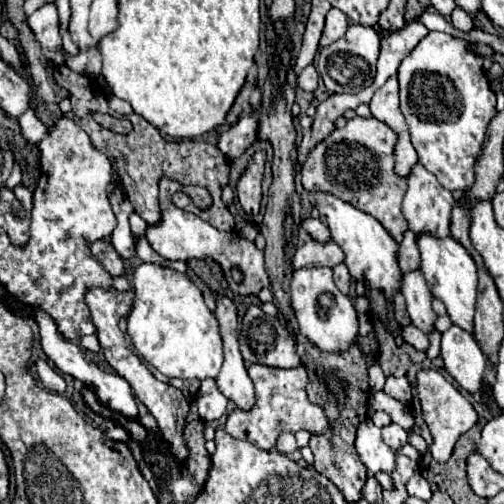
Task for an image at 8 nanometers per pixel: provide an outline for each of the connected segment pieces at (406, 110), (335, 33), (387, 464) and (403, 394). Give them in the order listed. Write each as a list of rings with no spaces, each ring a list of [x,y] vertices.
[[[431,31],[401,61],[399,87],[401,87],[401,113],[407,119],[411,143],[419,155],[419,163],[427,171],[431,171],[445,189],[467,191],[475,181],[473,165],[481,151],[485,129],[495,117],[495,93],[491,91],[489,79],[483,71],[483,59],[469,53],[465,47],[465,41],[447,33]]]
[[[331,9],[329,13],[327,13],[327,21],[325,21],[325,31],[323,31],[323,37],[321,37],[321,47],[327,47],[327,45],[331,45],[333,41],[337,41],[337,39],[341,39],[343,35],[345,35],[345,31],[347,31],[347,25],[349,25],[349,21],[347,21],[347,15],[343,13],[343,11],[339,11],[339,9]]]
[[[365,419],[357,427],[355,449],[357,449],[361,463],[367,467],[367,471],[371,473],[377,473],[377,471],[391,473],[393,471],[395,453],[383,443],[381,429],[371,419]]]
[[[405,375],[403,377],[389,377],[389,385],[385,385],[383,391],[407,407],[411,407],[411,403],[413,403],[413,389],[411,389],[411,383]]]

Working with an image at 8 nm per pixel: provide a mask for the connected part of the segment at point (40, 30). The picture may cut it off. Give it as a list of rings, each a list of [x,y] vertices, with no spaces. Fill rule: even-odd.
[[[47,3],[39,7],[29,17],[29,27],[35,33],[35,39],[41,43],[41,49],[53,57],[53,65],[63,65],[65,57],[61,53],[63,43],[59,35],[59,19],[57,19],[55,5]]]

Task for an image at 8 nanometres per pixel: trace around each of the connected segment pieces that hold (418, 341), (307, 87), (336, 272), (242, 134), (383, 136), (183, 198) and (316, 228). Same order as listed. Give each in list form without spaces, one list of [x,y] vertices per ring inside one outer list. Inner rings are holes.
[[[415,327],[403,329],[403,339],[405,339],[405,343],[411,343],[411,345],[417,347],[419,351],[425,351],[425,349],[427,349],[427,339],[425,339],[425,335],[421,335]],[[411,331],[415,331],[415,333],[411,333]]]
[[[307,65],[297,77],[297,85],[307,93],[313,93],[317,89],[317,83],[319,83],[319,73],[317,73],[315,65]]]
[[[341,263],[337,267],[333,267],[333,279],[335,279],[335,285],[339,287],[341,293],[349,293],[349,287],[351,287],[351,275],[347,271],[347,267]]]
[[[251,113],[241,117],[235,127],[229,127],[227,131],[223,131],[217,147],[231,161],[239,157],[249,145],[253,145],[255,139],[257,139],[257,113]]]
[[[355,117],[307,153],[307,159],[301,165],[303,187],[307,191],[339,195],[345,203],[375,217],[395,241],[403,241],[407,221],[401,213],[401,201],[407,191],[407,179],[395,173],[395,145],[397,133],[389,125],[377,119]]]
[[[177,193],[177,195],[173,195],[171,203],[175,203],[175,207],[179,207],[179,209],[183,209],[183,211],[199,211],[199,209],[191,203],[191,199],[189,199],[185,193]]]
[[[309,217],[309,219],[303,221],[303,227],[305,227],[305,229],[309,231],[309,235],[311,235],[313,239],[317,239],[317,241],[323,241],[323,243],[329,243],[329,241],[331,241],[331,231],[329,231],[327,225],[321,223],[321,219]]]

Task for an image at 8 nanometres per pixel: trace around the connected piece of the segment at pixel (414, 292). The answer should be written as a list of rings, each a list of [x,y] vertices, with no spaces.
[[[413,271],[413,273],[405,273],[403,275],[403,287],[401,293],[407,301],[407,311],[411,317],[411,323],[415,327],[419,327],[425,335],[429,335],[431,331],[435,331],[435,311],[431,309],[431,291],[421,275],[421,271]]]

